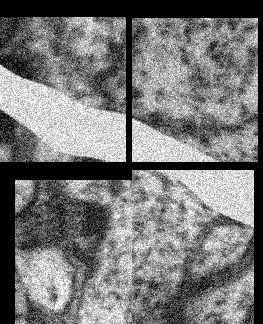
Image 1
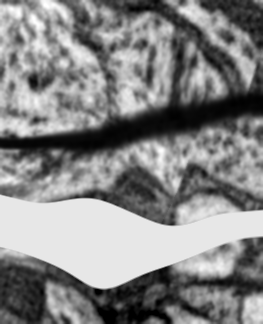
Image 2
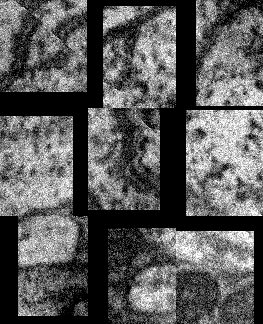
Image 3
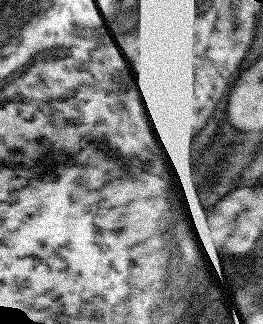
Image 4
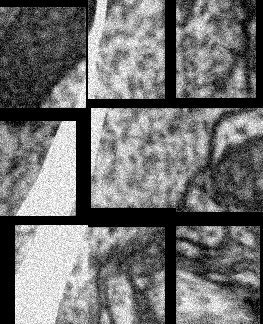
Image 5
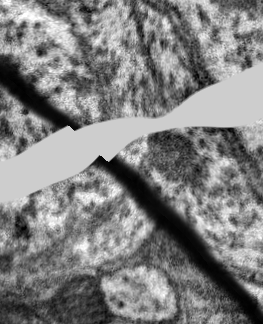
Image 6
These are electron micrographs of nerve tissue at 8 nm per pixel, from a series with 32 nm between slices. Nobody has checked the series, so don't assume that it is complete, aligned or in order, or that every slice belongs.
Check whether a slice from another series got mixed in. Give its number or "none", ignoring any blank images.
5

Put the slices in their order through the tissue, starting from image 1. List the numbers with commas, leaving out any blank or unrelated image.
1, 2, 3, 4, 6

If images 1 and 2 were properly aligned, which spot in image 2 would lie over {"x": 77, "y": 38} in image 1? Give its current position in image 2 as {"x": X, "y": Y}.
{"x": 3, "y": 179}

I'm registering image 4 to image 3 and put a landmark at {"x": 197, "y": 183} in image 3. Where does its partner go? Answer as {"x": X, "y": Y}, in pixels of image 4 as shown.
{"x": 146, "y": 214}

